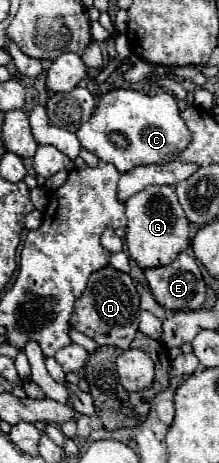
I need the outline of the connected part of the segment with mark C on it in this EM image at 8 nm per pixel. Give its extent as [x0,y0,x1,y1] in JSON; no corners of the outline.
[77,89,191,173]

